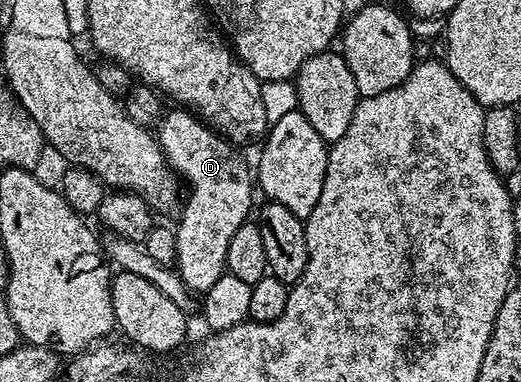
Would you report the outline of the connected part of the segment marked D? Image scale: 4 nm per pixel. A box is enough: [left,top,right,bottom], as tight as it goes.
[156,107,256,295]

